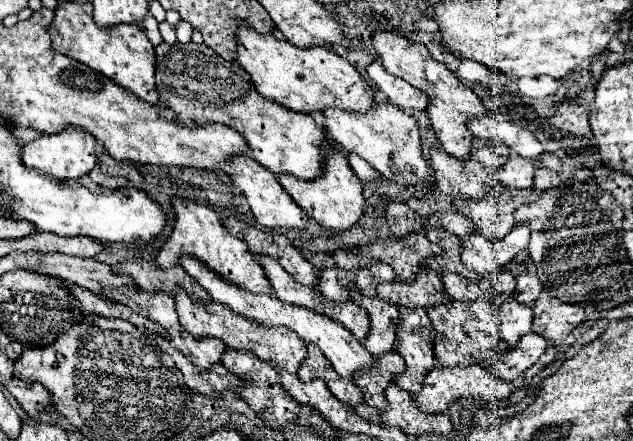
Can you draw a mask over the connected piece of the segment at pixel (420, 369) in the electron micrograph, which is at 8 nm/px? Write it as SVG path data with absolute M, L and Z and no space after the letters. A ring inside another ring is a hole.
M424 308L399 310L397 354L405 360L407 370L395 382L401 390L415 394L421 390L429 370L435 368L435 332Z

